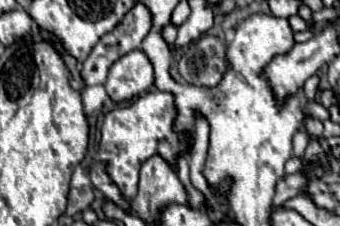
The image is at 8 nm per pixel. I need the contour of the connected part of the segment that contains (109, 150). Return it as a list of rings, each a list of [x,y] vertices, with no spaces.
[[[150,89],[148,93],[132,99],[126,105],[118,105],[104,117],[102,125],[102,141],[96,154],[96,161],[108,163],[110,179],[120,187],[126,197],[134,197],[138,191],[138,171],[140,165],[160,153],[166,161],[174,163],[176,155],[186,155],[186,139],[172,131],[172,121],[176,117],[174,97],[170,93]]]

